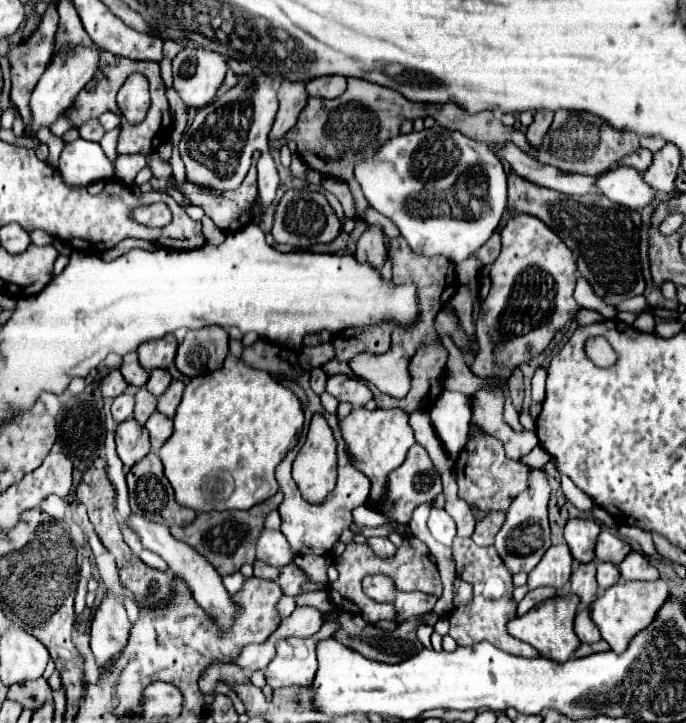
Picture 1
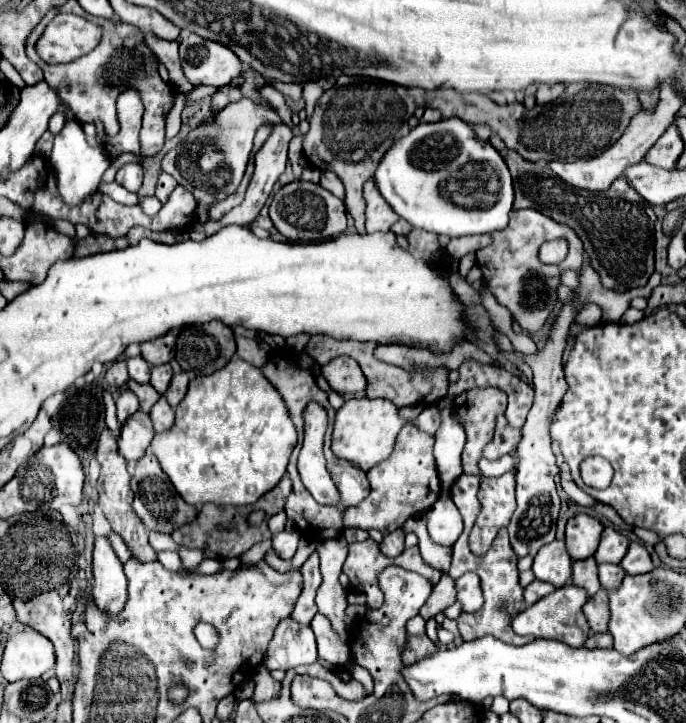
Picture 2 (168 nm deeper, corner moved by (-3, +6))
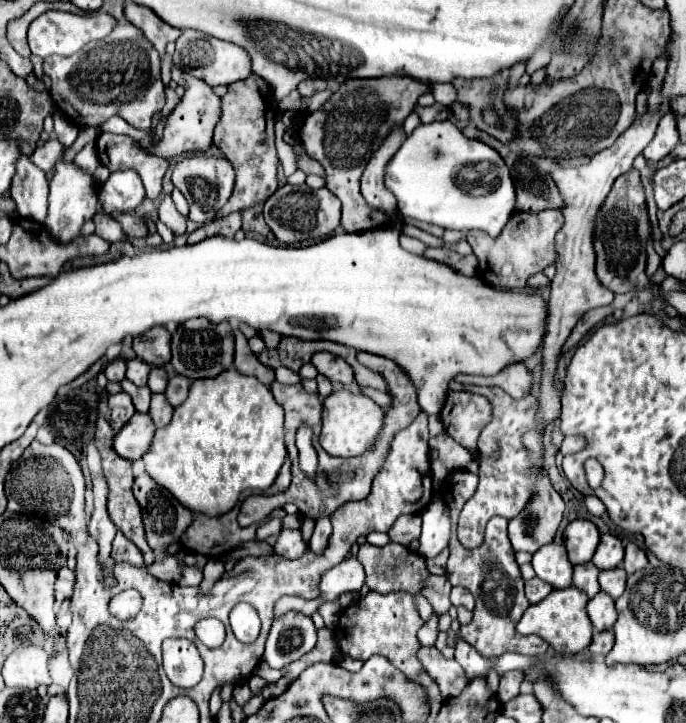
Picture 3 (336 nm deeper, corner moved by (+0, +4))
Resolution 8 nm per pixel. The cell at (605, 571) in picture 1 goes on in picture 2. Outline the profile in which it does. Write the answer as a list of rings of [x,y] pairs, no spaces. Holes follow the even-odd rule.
[[[602,563],[598,567],[598,577],[600,577],[600,583],[604,589],[612,591],[612,589],[618,589],[622,585],[622,579],[626,577],[626,571],[620,567],[620,565],[610,565],[610,563]]]

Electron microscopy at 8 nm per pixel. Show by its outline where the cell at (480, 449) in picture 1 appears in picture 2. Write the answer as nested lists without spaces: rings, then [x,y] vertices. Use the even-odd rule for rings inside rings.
[[[496,387],[470,389],[470,391],[464,391],[462,395],[454,397],[454,411],[456,411],[456,417],[460,419],[460,423],[464,425],[464,431],[466,431],[466,445],[464,445],[464,451],[462,451],[462,467],[464,467],[464,473],[480,475],[476,463],[482,459],[484,445],[494,435],[496,417],[506,411],[506,395],[504,395],[504,391],[500,391]]]

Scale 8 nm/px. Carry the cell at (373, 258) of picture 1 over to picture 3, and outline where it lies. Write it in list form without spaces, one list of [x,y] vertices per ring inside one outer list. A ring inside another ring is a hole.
[[[399,127],[397,131],[393,131],[393,135],[389,135],[389,139],[385,139],[385,143],[369,159],[369,163],[363,171],[363,177],[361,177],[363,199],[369,203],[371,209],[385,213],[389,219],[395,219],[397,203],[395,203],[393,195],[389,195],[389,191],[385,191],[385,187],[383,187],[383,171],[385,171],[387,161],[397,151],[397,147],[401,147],[403,139],[405,139],[405,135],[403,135],[403,129]]]

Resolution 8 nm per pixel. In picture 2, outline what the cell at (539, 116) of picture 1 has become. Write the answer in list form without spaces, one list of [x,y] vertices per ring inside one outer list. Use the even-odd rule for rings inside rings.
[[[540,85],[538,91],[536,91],[536,99],[538,103],[550,103],[554,99],[558,99],[562,93],[564,93],[566,85]]]

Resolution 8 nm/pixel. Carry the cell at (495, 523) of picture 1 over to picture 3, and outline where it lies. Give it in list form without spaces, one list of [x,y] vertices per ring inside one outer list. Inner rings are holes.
[[[451,383],[449,389],[451,391],[465,389],[465,391],[471,391],[471,393],[485,395],[493,405],[493,421],[489,423],[489,427],[483,429],[483,433],[479,437],[479,451],[481,451],[481,455],[485,455],[485,459],[479,465],[479,487],[477,487],[475,495],[465,503],[463,511],[459,515],[459,529],[457,529],[461,545],[467,547],[467,549],[477,549],[484,543],[485,528],[491,517],[499,515],[499,517],[505,517],[505,519],[513,519],[513,515],[517,515],[517,511],[521,511],[521,507],[525,507],[525,503],[529,501],[531,467],[529,467],[527,451],[521,443],[521,435],[525,431],[529,431],[529,427],[535,427],[537,399],[533,395],[513,399],[501,387],[477,387],[477,385]],[[497,447],[501,447],[499,459],[491,461],[489,455]]]

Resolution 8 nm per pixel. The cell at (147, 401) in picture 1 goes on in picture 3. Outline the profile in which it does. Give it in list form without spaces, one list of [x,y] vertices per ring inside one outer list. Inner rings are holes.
[[[123,379],[123,381],[121,381],[121,387],[123,387],[125,393],[131,395],[133,405],[135,405],[135,409],[137,409],[139,413],[147,413],[147,411],[149,411],[149,401],[151,401],[151,391],[149,391],[149,387],[137,387],[137,385],[133,385],[129,379]]]

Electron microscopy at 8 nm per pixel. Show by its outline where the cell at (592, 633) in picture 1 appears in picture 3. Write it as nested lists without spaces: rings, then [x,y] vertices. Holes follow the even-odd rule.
[[[599,591],[593,599],[589,599],[587,615],[589,615],[595,631],[607,631],[613,627],[613,623],[617,619],[615,601],[607,593]]]

